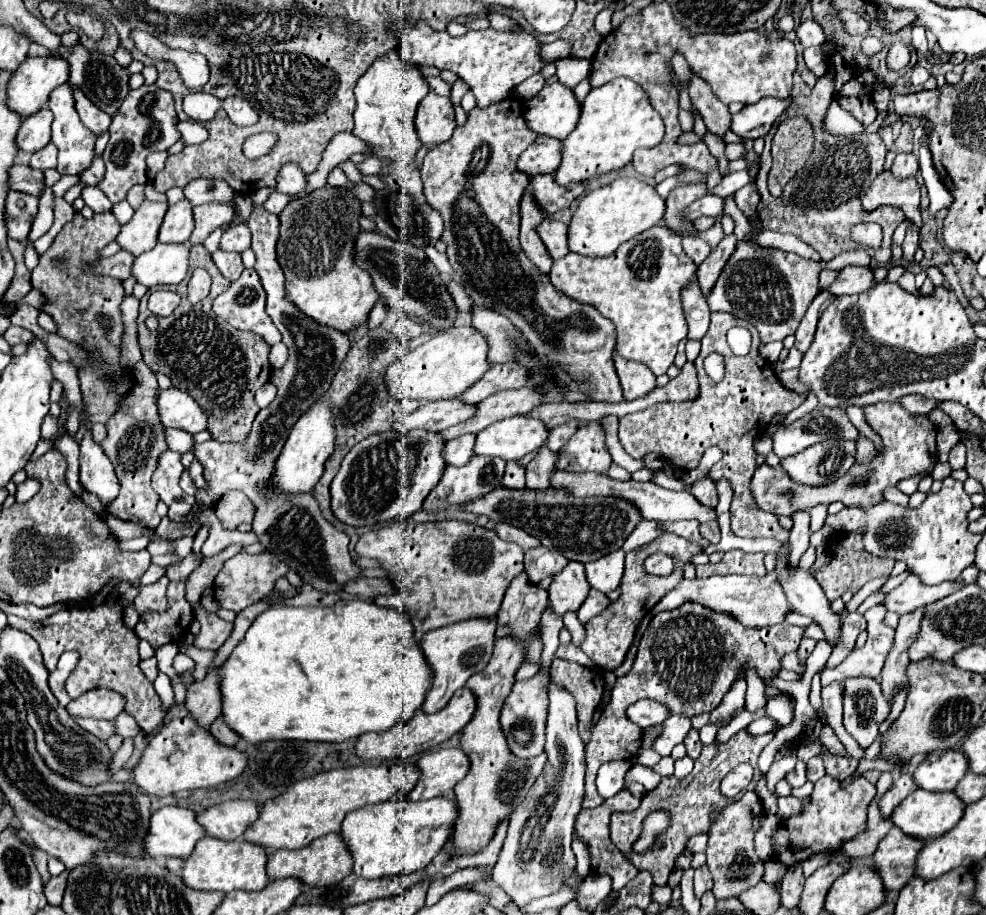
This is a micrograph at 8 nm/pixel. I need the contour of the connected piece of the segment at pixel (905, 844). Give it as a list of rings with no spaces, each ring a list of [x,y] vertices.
[[[896,826],[878,842],[878,848],[872,856],[872,866],[878,870],[884,886],[888,890],[902,890],[904,884],[912,878],[916,854],[924,842],[904,836]]]

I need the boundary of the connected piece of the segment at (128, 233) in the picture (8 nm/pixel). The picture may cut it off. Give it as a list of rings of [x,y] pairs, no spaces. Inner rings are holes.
[[[146,200],[134,212],[132,220],[122,226],[122,230],[120,230],[118,238],[116,238],[120,248],[134,254],[134,256],[140,256],[146,250],[152,250],[156,246],[158,228],[162,224],[166,208],[168,208],[166,204]]]

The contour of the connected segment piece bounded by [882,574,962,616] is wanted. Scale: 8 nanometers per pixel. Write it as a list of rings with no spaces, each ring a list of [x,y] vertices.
[[[910,574],[896,590],[892,590],[884,600],[882,606],[888,612],[894,612],[898,616],[904,616],[908,612],[914,612],[916,608],[936,602],[952,592],[956,592],[962,584],[960,582],[944,582],[938,586],[926,586],[920,582],[920,578],[916,578],[914,574]]]

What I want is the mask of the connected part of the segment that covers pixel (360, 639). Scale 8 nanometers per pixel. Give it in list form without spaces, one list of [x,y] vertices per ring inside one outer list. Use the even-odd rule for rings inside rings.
[[[340,600],[330,608],[294,608],[294,606],[274,606],[262,612],[246,636],[236,644],[228,660],[220,666],[220,694],[222,694],[222,720],[250,744],[260,744],[268,740],[306,740],[306,742],[344,742],[348,738],[358,738],[366,732],[386,732],[398,720],[408,722],[422,706],[426,692],[430,690],[430,666],[420,650],[418,640],[414,638],[414,628],[408,614],[400,614],[390,608],[376,606],[366,600]]]

